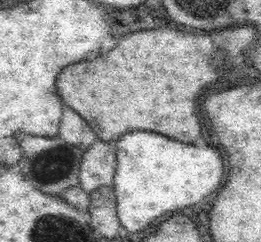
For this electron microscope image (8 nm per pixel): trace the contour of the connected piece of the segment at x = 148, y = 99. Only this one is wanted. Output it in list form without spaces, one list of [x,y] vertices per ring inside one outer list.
[[[149,29],[123,35],[123,39],[105,55],[93,61],[81,61],[65,67],[57,79],[57,91],[68,107],[77,111],[93,130],[97,139],[119,139],[129,131],[155,131],[181,143],[191,143],[201,135],[201,121],[195,115],[195,103],[203,87],[219,75],[213,63],[197,49],[197,35],[177,29]]]

